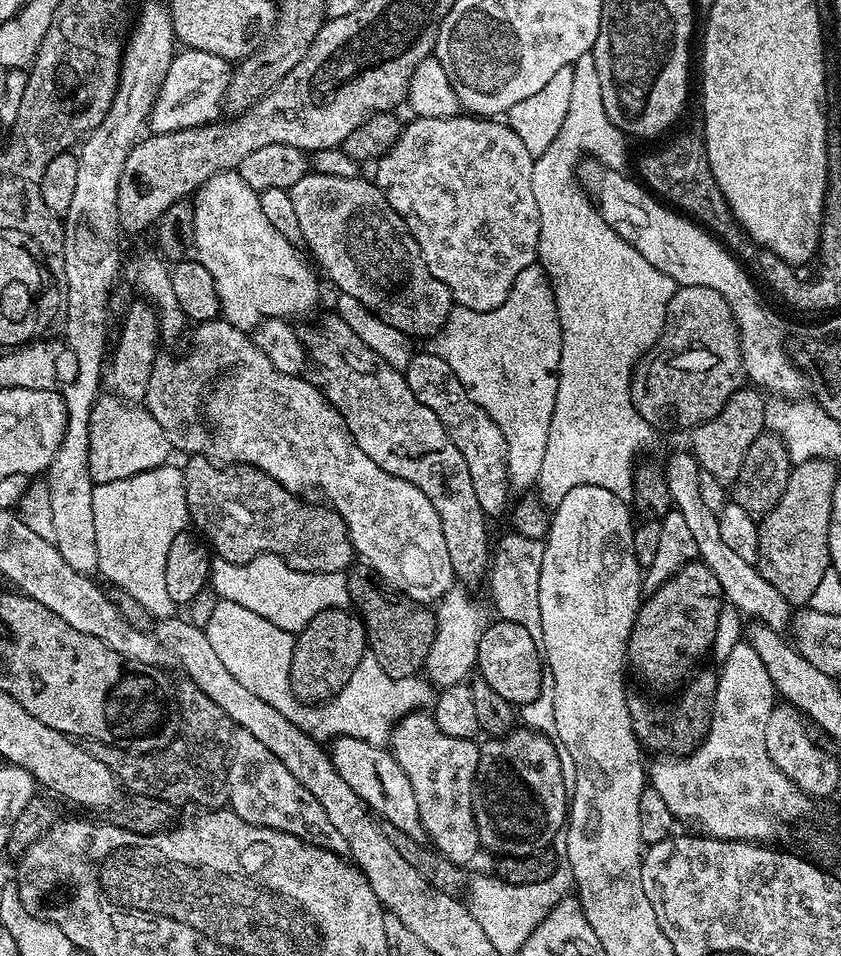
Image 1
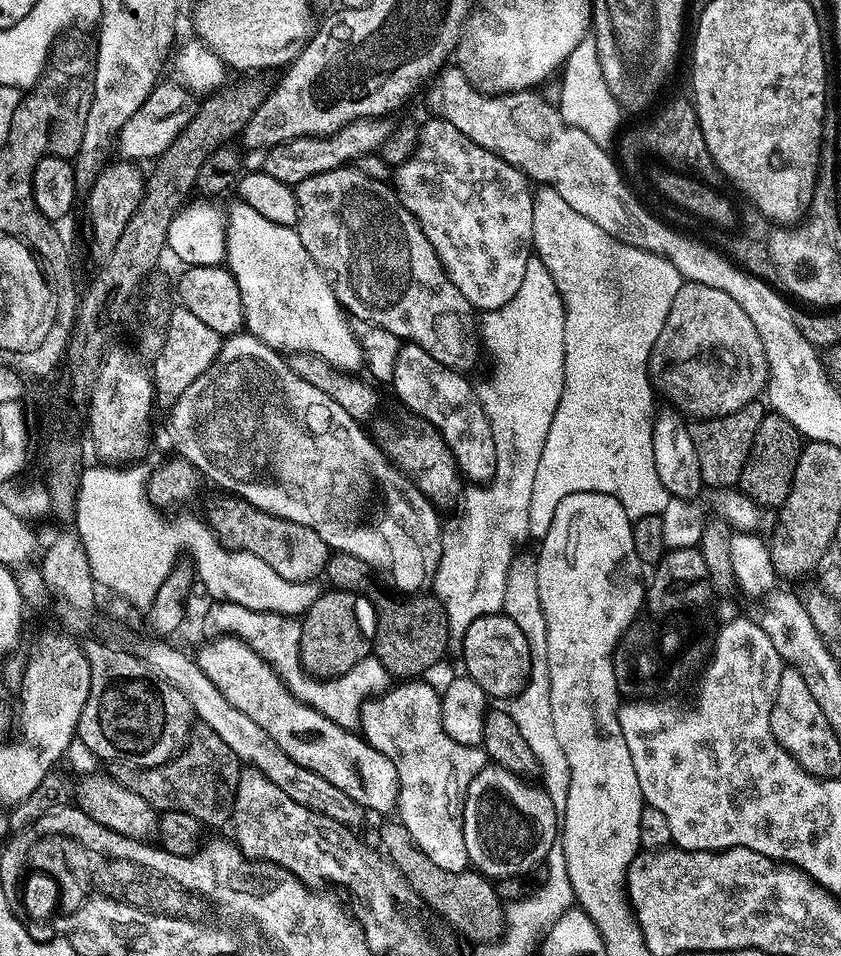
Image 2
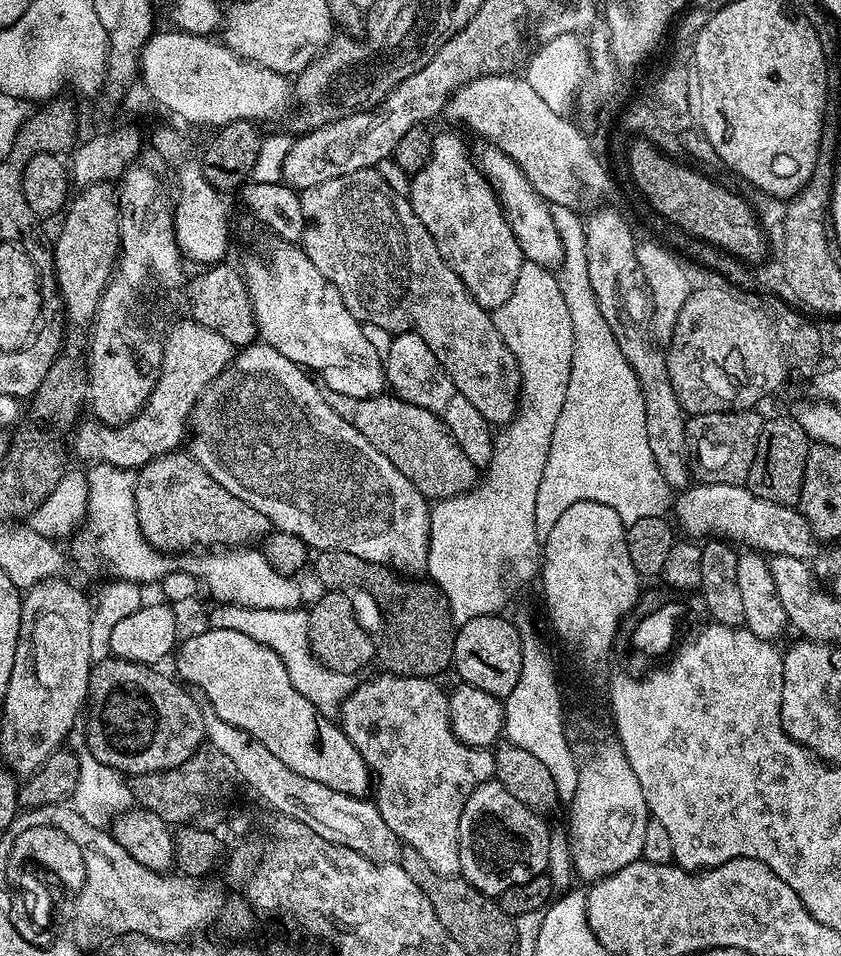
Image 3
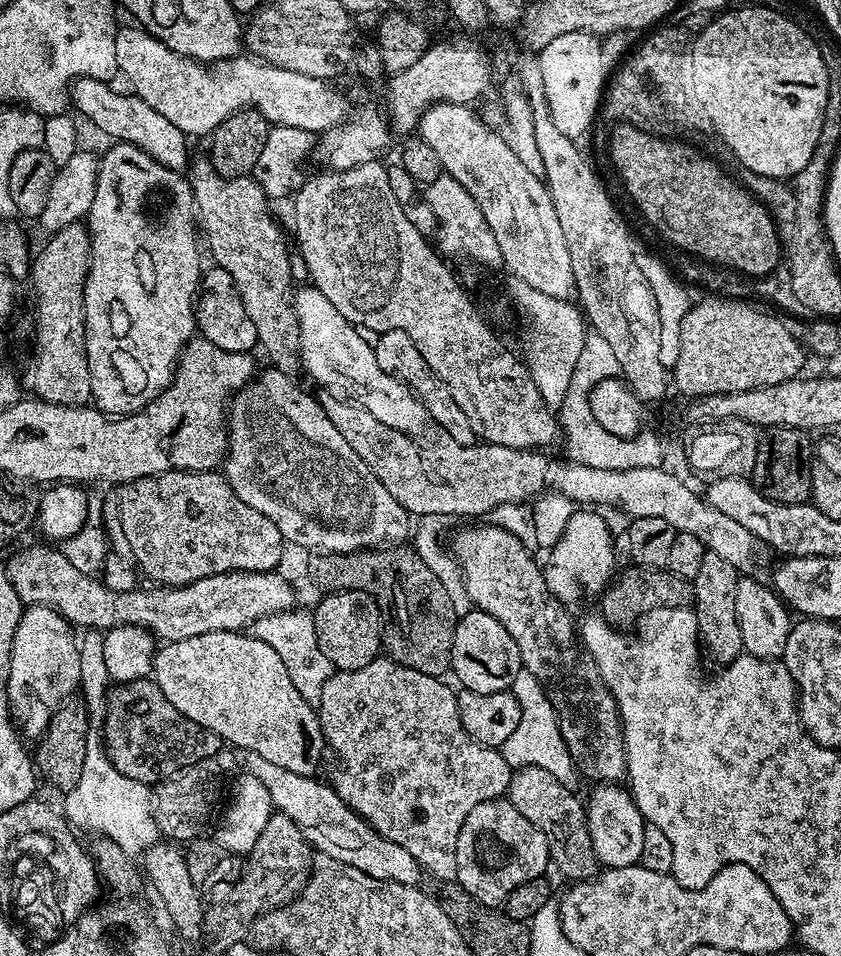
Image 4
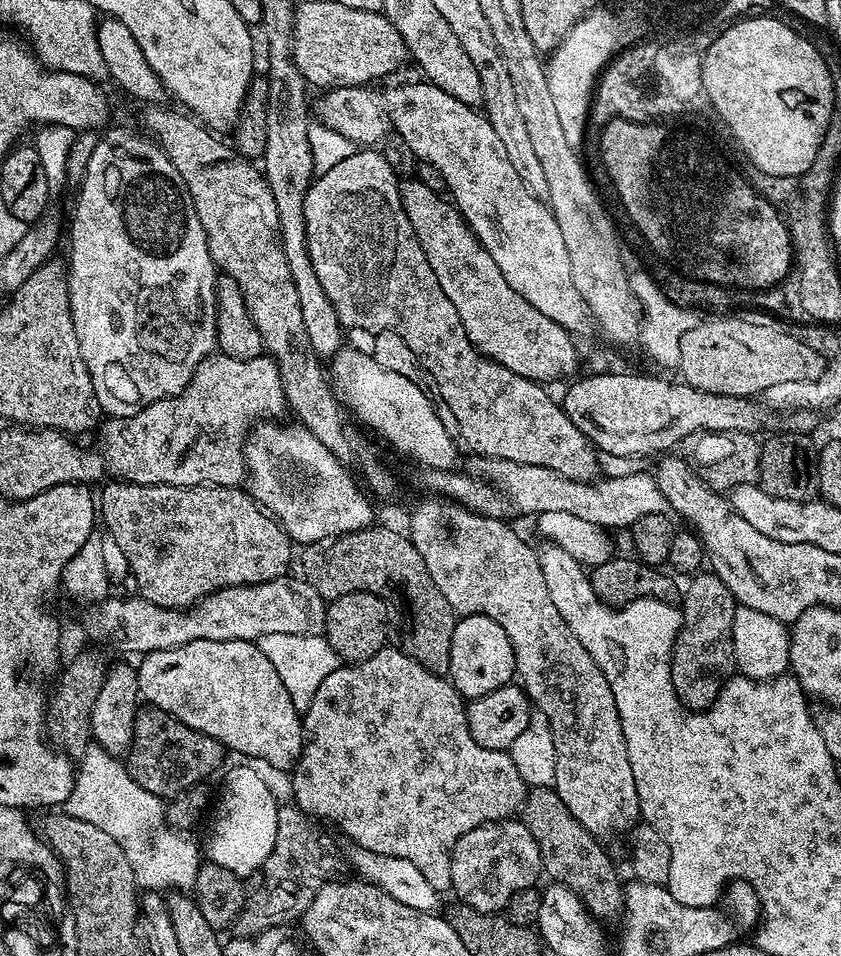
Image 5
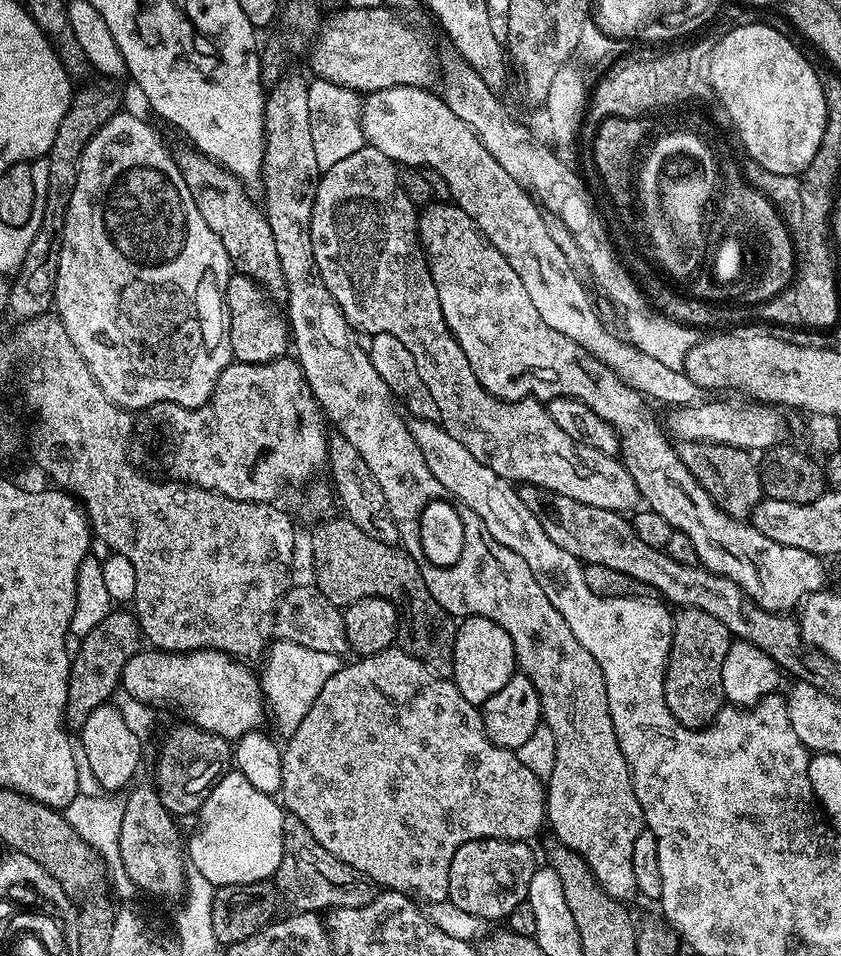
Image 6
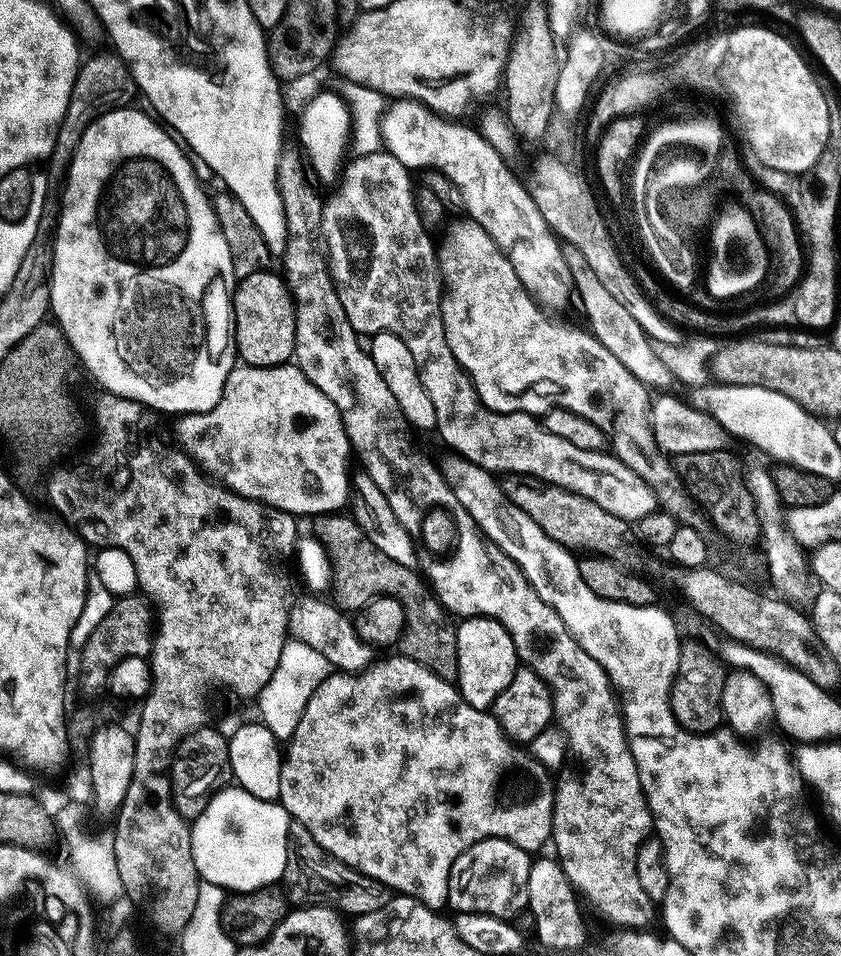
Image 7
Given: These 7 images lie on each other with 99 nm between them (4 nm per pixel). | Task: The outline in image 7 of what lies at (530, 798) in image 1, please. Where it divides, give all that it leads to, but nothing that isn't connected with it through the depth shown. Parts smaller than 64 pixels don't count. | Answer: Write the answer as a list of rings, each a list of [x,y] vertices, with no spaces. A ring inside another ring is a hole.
[[[483,840],[474,842],[470,850],[458,854],[450,870],[447,907],[453,913],[488,914],[499,920],[514,918],[528,907],[528,883],[533,857],[514,842]]]

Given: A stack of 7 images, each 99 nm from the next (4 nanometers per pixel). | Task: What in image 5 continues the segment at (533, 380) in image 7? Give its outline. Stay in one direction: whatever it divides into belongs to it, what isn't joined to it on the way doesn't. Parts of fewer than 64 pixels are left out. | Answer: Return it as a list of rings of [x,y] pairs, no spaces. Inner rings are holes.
[[[417,178],[400,180],[400,197],[402,210],[406,210],[406,218],[410,218],[418,246],[422,246],[426,262],[430,262],[430,270],[434,270],[446,298],[454,302],[462,326],[480,354],[527,380],[549,382],[563,376],[575,377],[576,344],[572,341],[575,339],[561,324],[534,310],[534,306],[506,282],[502,270],[498,270],[498,262],[480,245],[455,203],[430,190]]]

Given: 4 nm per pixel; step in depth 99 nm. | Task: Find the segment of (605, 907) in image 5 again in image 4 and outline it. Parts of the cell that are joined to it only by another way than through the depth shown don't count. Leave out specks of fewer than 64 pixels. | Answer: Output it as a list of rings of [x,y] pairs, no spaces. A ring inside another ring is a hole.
[[[517,768],[508,783],[506,799],[542,834],[548,836],[548,855],[568,882],[588,882],[597,875],[598,861],[588,834],[588,814],[573,789],[562,786],[554,774],[537,768]]]

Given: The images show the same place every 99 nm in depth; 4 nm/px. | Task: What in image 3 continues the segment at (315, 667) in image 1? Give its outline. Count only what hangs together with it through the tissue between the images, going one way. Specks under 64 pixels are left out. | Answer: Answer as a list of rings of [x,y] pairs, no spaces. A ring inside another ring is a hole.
[[[328,590],[316,600],[313,608],[307,609],[308,641],[312,653],[330,670],[338,674],[356,676],[367,666],[378,652],[378,644],[356,617],[356,608],[352,605],[353,597],[344,590]]]

